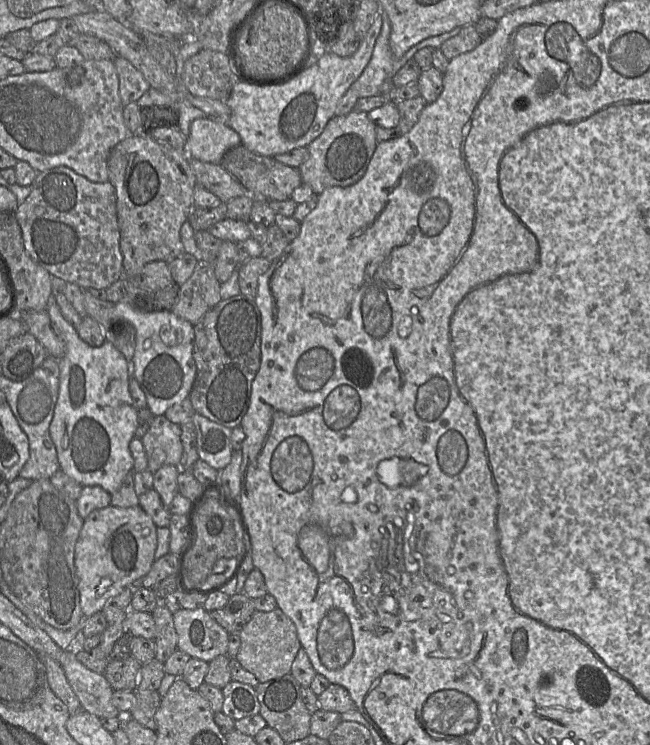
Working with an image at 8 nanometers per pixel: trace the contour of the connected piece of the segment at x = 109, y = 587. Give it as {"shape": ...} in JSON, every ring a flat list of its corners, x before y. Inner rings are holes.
{"shape":[[109,505,84,519,75,547,80,606,84,617,101,612,109,599,126,586,138,583,149,572,157,548,157,526,139,506]]}

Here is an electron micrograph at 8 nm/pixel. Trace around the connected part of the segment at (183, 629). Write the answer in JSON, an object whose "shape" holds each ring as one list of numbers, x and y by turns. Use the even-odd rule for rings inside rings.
{"shape":[[203,607,181,608,173,614,177,632,177,649,190,658,210,662,226,655,229,633]]}

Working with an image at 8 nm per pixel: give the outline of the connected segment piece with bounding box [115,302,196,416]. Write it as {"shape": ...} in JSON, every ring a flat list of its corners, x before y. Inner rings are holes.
{"shape":[[119,302,115,303,115,309,136,329,133,376,146,395,147,407,155,416,163,415,169,407,189,397,196,378,194,326,171,310,139,312,129,304]]}

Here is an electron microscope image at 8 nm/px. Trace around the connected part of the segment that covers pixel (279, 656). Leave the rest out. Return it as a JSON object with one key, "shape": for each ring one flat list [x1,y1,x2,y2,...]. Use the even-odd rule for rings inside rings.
{"shape":[[280,608,270,612,255,611,251,619,239,632,240,648,235,658,259,683,290,674,292,663,301,649,294,622]]}

